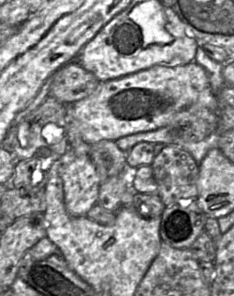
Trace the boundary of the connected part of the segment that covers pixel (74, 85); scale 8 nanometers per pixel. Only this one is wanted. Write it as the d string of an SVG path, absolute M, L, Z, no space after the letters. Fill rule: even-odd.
M72 61L51 76L50 95L67 106L90 95L99 83L93 73Z

